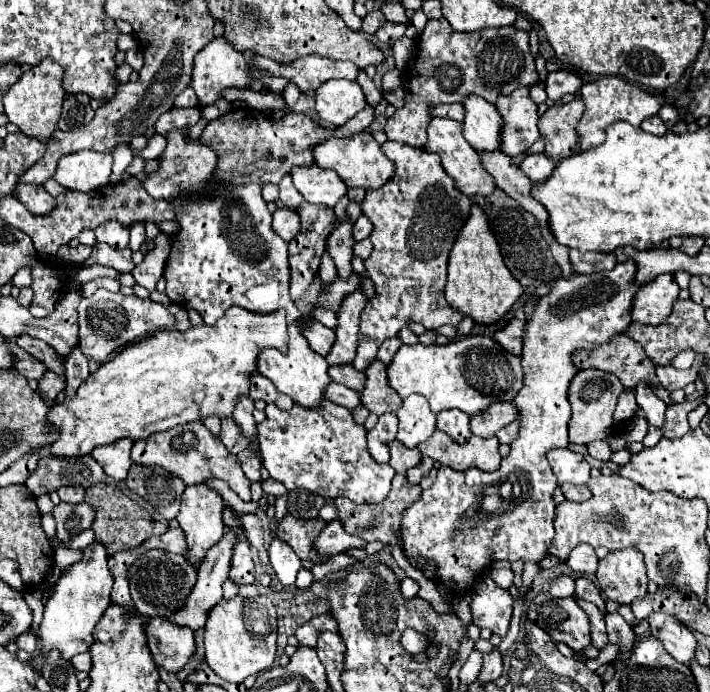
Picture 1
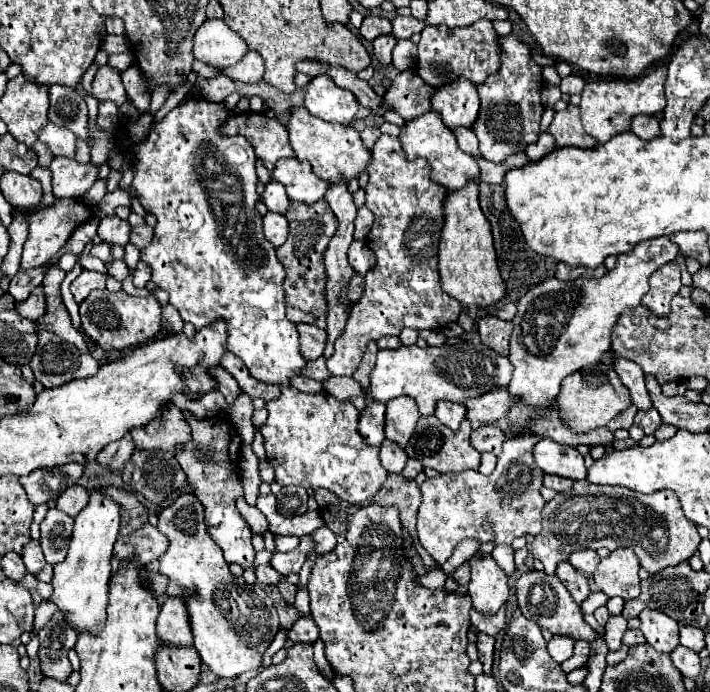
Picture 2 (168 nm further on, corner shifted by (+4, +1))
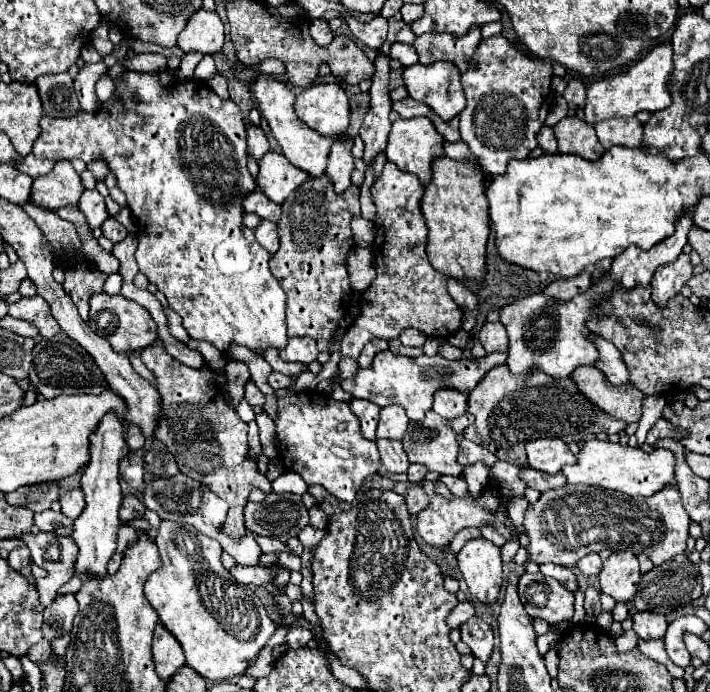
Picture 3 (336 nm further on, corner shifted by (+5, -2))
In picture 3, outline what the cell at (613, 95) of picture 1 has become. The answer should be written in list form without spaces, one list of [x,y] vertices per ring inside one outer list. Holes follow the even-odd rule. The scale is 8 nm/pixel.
[[[659,43],[653,47],[643,59],[633,63],[627,71],[607,75],[601,81],[589,85],[587,89],[587,101],[585,101],[585,119],[587,123],[595,125],[597,121],[609,119],[609,117],[631,117],[643,109],[647,111],[659,111],[669,107],[671,93],[669,93],[669,79],[673,71],[673,49],[671,43]]]

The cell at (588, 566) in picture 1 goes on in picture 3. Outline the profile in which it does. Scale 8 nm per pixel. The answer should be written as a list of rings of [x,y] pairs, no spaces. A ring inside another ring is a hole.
[[[589,553],[585,555],[583,559],[577,561],[577,569],[583,573],[583,575],[599,575],[601,571],[601,557],[597,553]]]

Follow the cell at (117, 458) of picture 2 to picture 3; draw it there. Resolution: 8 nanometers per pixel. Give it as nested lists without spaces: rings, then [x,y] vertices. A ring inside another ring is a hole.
[[[129,425],[127,427],[127,443],[131,449],[137,449],[145,443],[145,437],[141,433],[141,427],[135,427],[135,425]]]

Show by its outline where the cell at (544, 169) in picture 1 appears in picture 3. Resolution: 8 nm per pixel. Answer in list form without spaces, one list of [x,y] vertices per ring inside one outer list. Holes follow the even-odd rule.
[[[543,125],[539,135],[537,135],[537,141],[539,141],[539,147],[545,151],[545,153],[557,153],[557,139],[555,139],[555,133],[551,127]]]

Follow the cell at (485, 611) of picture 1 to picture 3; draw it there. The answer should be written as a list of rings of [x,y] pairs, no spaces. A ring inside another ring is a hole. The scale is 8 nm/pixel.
[[[485,537],[469,539],[459,551],[457,561],[471,595],[485,605],[495,603],[503,583],[501,547]]]

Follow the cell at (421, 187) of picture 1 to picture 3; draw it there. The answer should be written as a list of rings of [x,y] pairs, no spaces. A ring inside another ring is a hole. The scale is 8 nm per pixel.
[[[387,161],[383,175],[371,187],[371,193],[373,193],[373,201],[377,207],[377,219],[375,219],[377,237],[373,241],[377,277],[371,283],[371,287],[363,293],[365,305],[361,305],[359,317],[347,329],[347,333],[341,341],[341,357],[351,357],[351,359],[357,359],[361,349],[365,347],[365,343],[371,341],[373,337],[391,341],[391,339],[397,339],[399,333],[407,327],[415,327],[421,333],[427,333],[427,337],[445,337],[447,339],[449,335],[453,335],[461,327],[461,317],[463,317],[463,311],[447,293],[447,277],[443,277],[439,271],[435,271],[431,267],[431,263],[427,261],[427,253],[425,253],[427,225],[423,221],[421,207],[419,207],[419,201],[423,197],[423,185],[419,183],[419,179],[415,175],[399,171],[393,163]]]

